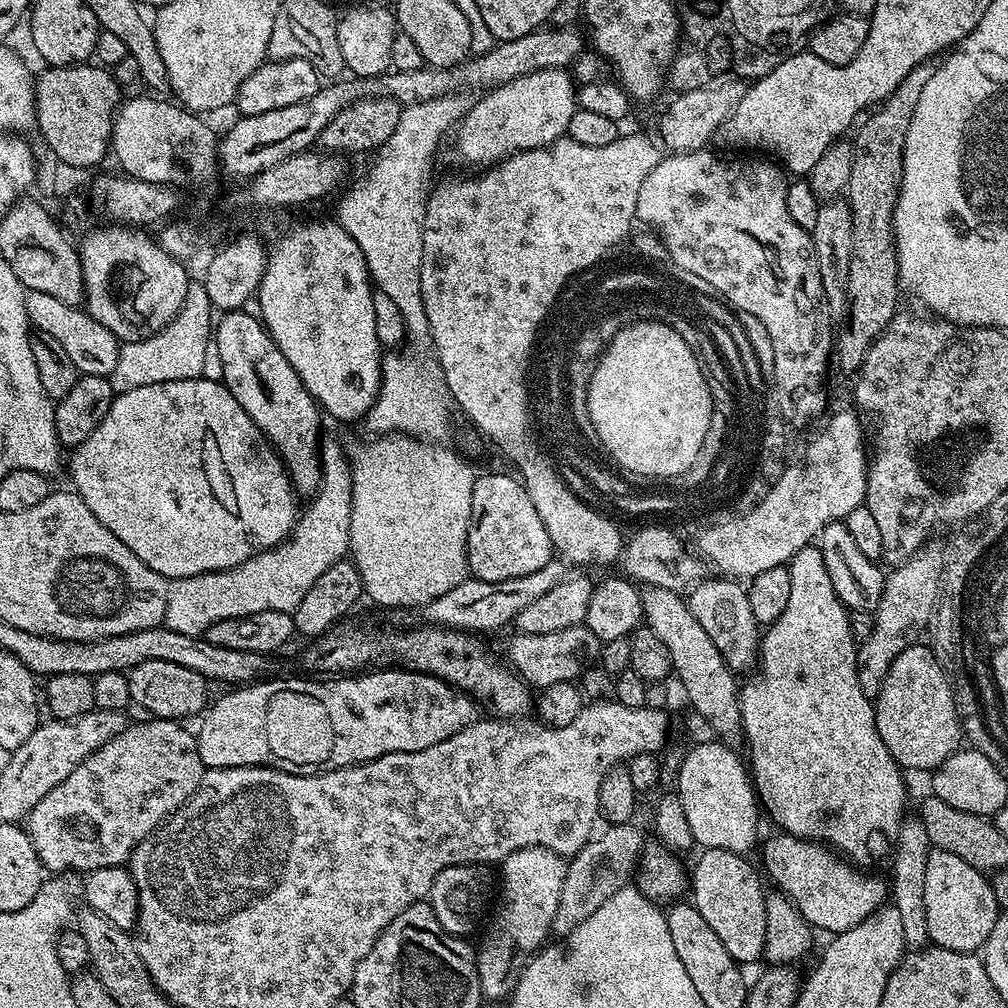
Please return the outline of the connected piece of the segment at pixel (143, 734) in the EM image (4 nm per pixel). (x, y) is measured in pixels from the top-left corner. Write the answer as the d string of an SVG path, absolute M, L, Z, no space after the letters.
M146 720L145 724L129 723L116 737L94 750L68 778L54 786L27 816L28 837L32 839L34 850L49 873L77 868L80 874L87 874L96 868L123 865L132 851L198 790L206 769L198 754L195 735L191 731L188 733L183 728L185 725L175 720Z

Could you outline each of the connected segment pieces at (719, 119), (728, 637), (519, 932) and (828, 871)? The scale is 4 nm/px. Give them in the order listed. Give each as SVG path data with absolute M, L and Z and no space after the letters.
M721 74L713 76L712 80L697 89L679 93L660 120L659 139L663 147L672 154L701 151L707 145L704 143L715 137L718 126L726 123L734 110L738 110L738 102L742 102L748 90L749 85L737 75Z
M705 578L687 593L688 609L698 618L698 626L710 634L714 646L728 663L728 667L737 674L743 674L747 668L755 669L760 655L762 639L761 625L757 624L750 610L750 598L743 583L732 578Z
M523 848L514 850L498 865L498 900L500 905L491 913L480 948L475 949L480 991L485 997L500 1000L511 997L516 990L516 980L508 975L516 960L523 961L541 951L544 939L549 939L554 914L558 910L558 898L562 898L562 882L566 882L568 860L554 850Z
M787 834L776 835L780 836L772 836L764 844L765 869L763 868L763 871L766 876L766 871L768 871L769 878L776 883L775 887L795 904L802 914L802 918L806 918L806 922L811 924L813 929L825 928L828 934L839 934L858 926L858 922L870 918L870 914L885 907L890 896L890 888L885 881L883 884L878 877L868 876L872 874L853 866L847 859L841 858L823 842L800 840L797 836Z

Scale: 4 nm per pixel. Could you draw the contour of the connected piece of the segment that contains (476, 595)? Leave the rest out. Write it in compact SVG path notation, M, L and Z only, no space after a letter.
M553 558L542 570L534 570L534 574L522 574L522 578L506 578L506 582L482 582L475 578L466 578L454 590L446 590L442 598L434 598L419 609L423 623L438 628L456 628L459 632L485 634L495 628L511 625L530 602L542 598L542 594L558 586L569 575L570 568L565 561Z

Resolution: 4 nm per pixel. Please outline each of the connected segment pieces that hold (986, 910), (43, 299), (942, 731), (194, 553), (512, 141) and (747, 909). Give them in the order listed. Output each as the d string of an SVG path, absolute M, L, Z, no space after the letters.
M946 850L929 851L926 858L926 930L935 947L979 953L1001 915L992 881L985 873L970 866L970 862L962 862L958 854L946 854Z
M25 291L24 301L29 325L36 332L50 334L50 338L54 338L54 342L66 350L66 355L70 357L70 362L74 362L80 376L111 377L114 366L118 366L122 344L114 334L110 334L110 330L106 330L106 326L102 326L83 307L71 308L50 294Z
M920 642L914 643L906 650L902 650L902 654L898 654L898 658L894 658L894 666L890 666L879 694L874 697L874 707L878 734L882 738L882 742L886 742L886 750L890 750L896 763L904 770L913 768L916 772L926 771L925 773L927 773L942 762L946 762L946 758L950 758L950 754L954 754L961 747L962 733L960 715L956 713L956 703L950 682L942 670L942 666L936 661L931 647L924 645L923 648L922 645L923 643Z
M208 379L158 382L119 393L113 399L110 410L106 410L102 422L98 422L94 434L90 434L86 442L76 447L71 453L72 461L69 464L67 461L66 464L66 468L72 471L71 487L80 495L82 502L90 506L90 514L94 514L94 518L98 518L98 522L102 522L102 526L106 526L106 530L114 534L114 538L130 546L130 550L134 550L134 554L138 554L138 558L146 562L150 570L162 574L167 581L190 578L207 572L224 572L228 568L238 566L259 552L270 550L287 540L298 521L298 508L296 512L298 496L293 489L292 481L288 479L287 472L284 471L284 463L280 461L276 449L269 444L262 430L258 430L250 414L246 414L246 410L238 406L238 398L230 394L228 387L219 379Z
M547 68L485 91L455 129L456 152L468 164L491 166L516 152L546 148L561 139L578 107L577 85L562 68Z
M705 848L699 854L696 865L690 868L691 903L737 962L747 966L759 961L766 942L766 891L760 885L761 873L756 873L751 862L744 860L748 858L738 852Z

